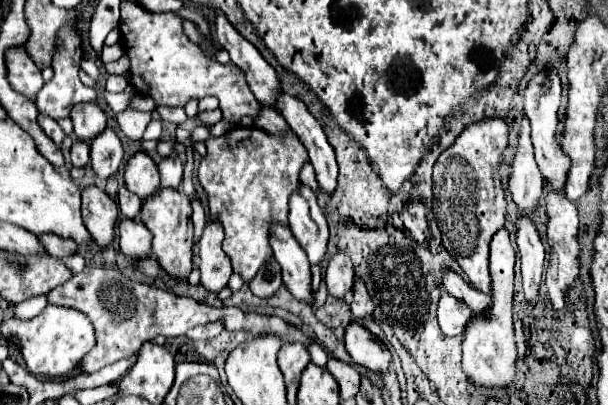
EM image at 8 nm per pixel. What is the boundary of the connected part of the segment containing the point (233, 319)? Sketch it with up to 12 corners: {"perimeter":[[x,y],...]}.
{"perimeter":[[87,265],[47,293],[85,313],[95,347],[83,375],[157,335],[223,321],[229,331],[313,339],[279,317],[209,307]]}

